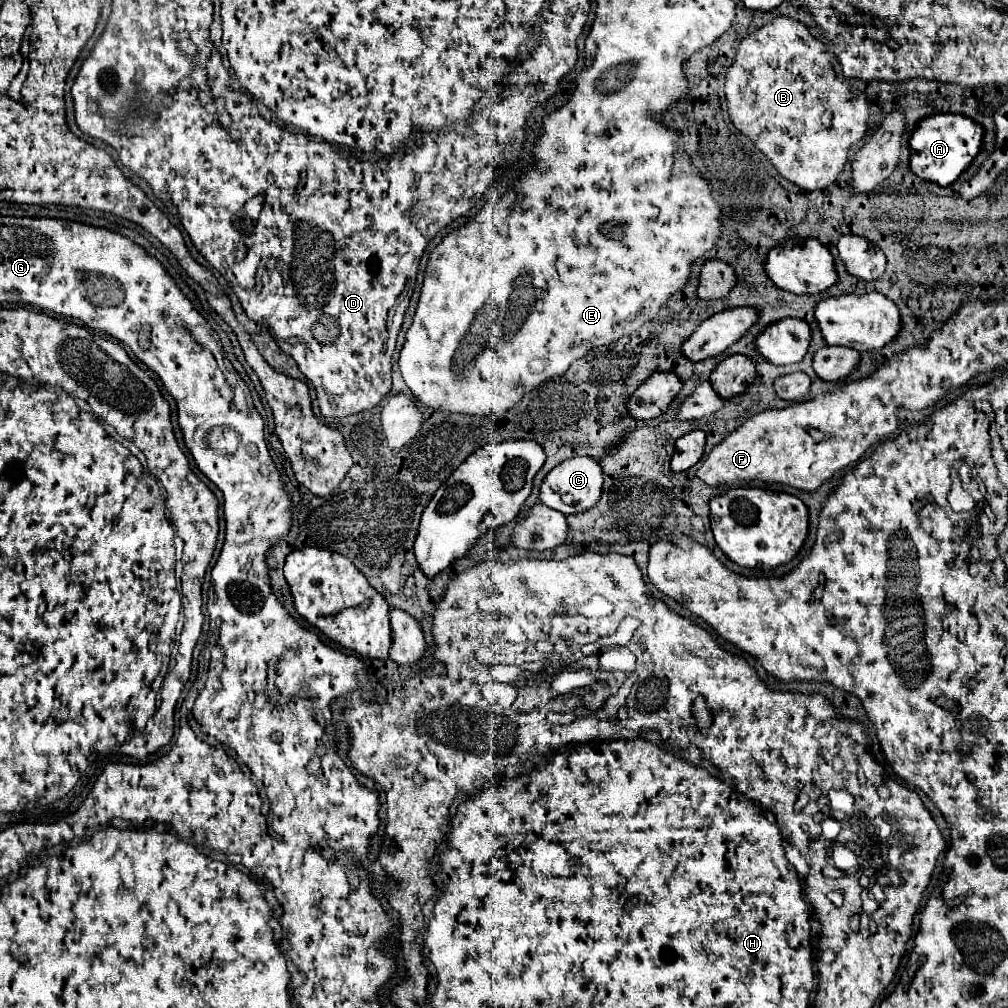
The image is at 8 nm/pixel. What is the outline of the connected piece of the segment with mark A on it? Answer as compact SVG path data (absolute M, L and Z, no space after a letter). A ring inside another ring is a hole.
M951 113L931 115L931 119L923 119L915 127L909 139L911 149L909 169L923 181L939 183L941 187L953 185L957 177L969 167L969 163L981 151L981 139L983 139L981 125L967 119L965 115L951 115Z

